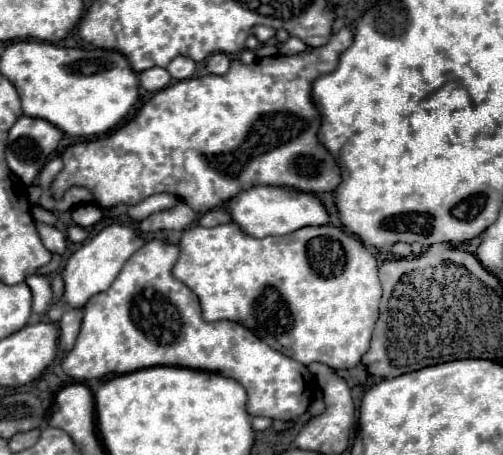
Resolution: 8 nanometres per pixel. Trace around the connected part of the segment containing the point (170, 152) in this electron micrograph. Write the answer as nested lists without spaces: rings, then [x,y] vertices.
[[[345,26],[341,28],[337,34],[331,36],[331,40],[325,44],[325,46],[319,46],[319,48],[313,48],[311,52],[301,52],[301,54],[295,54],[295,56],[269,56],[269,58],[259,58],[255,60],[253,64],[243,64],[241,60],[233,60],[231,62],[231,68],[227,74],[223,76],[201,76],[201,78],[189,78],[189,80],[181,80],[181,82],[175,82],[167,88],[163,88],[161,92],[157,92],[149,102],[145,102],[137,116],[127,122],[123,128],[111,132],[111,136],[105,136],[105,138],[97,138],[97,140],[91,140],[91,142],[79,142],[79,144],[73,144],[69,146],[65,152],[63,152],[63,162],[65,162],[65,168],[57,174],[57,178],[53,180],[51,184],[51,194],[53,198],[61,198],[71,186],[83,186],[87,190],[93,192],[93,202],[97,202],[97,206],[101,208],[113,208],[117,204],[139,204],[141,200],[145,200],[147,196],[153,196],[153,194],[161,194],[161,192],[167,192],[167,194],[173,194],[177,196],[181,202],[189,204],[197,214],[205,214],[207,210],[215,210],[219,206],[223,206],[229,198],[233,198],[237,192],[245,190],[245,188],[251,188],[255,184],[271,184],[271,186],[287,186],[287,188],[295,188],[295,190],[301,190],[301,192],[309,192],[309,194],[323,194],[323,192],[333,192],[335,186],[341,182],[339,178],[339,168],[335,166],[333,158],[329,156],[329,152],[317,142],[317,130],[321,126],[321,116],[317,112],[317,108],[313,106],[311,102],[311,84],[317,76],[321,74],[327,74],[327,72],[333,72],[339,64],[339,54],[343,50],[349,48],[349,44],[353,42],[353,32]]]

